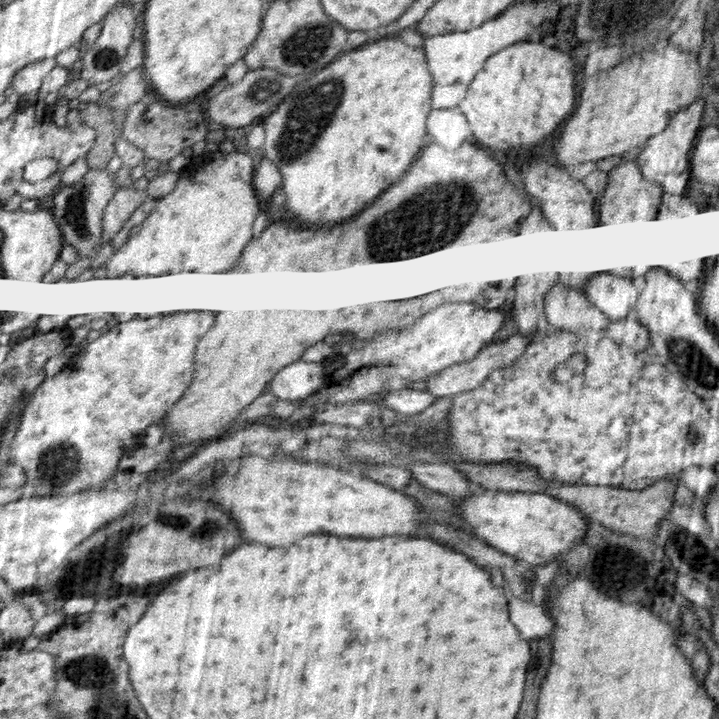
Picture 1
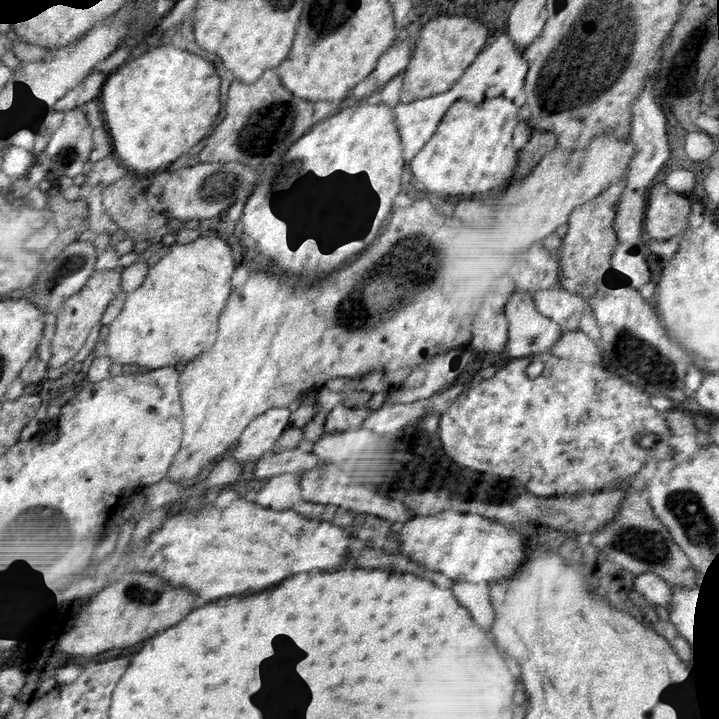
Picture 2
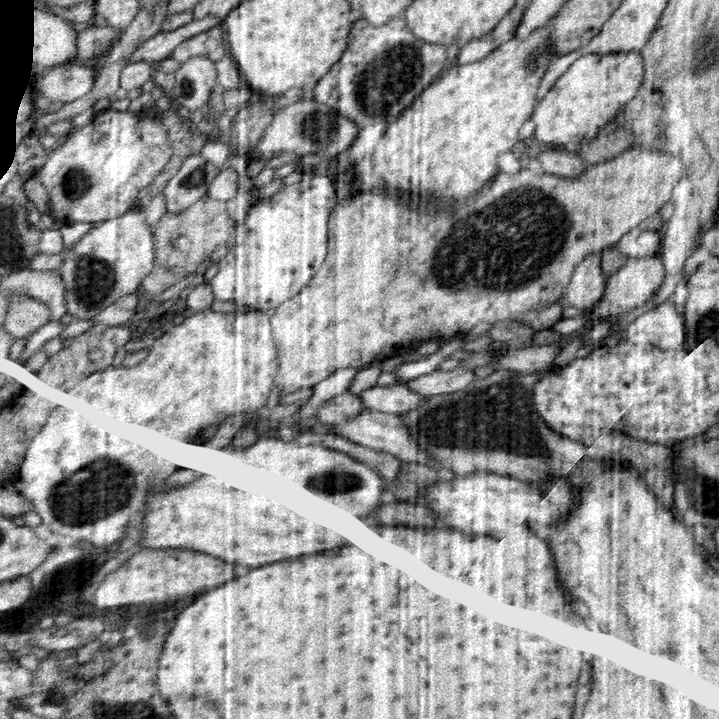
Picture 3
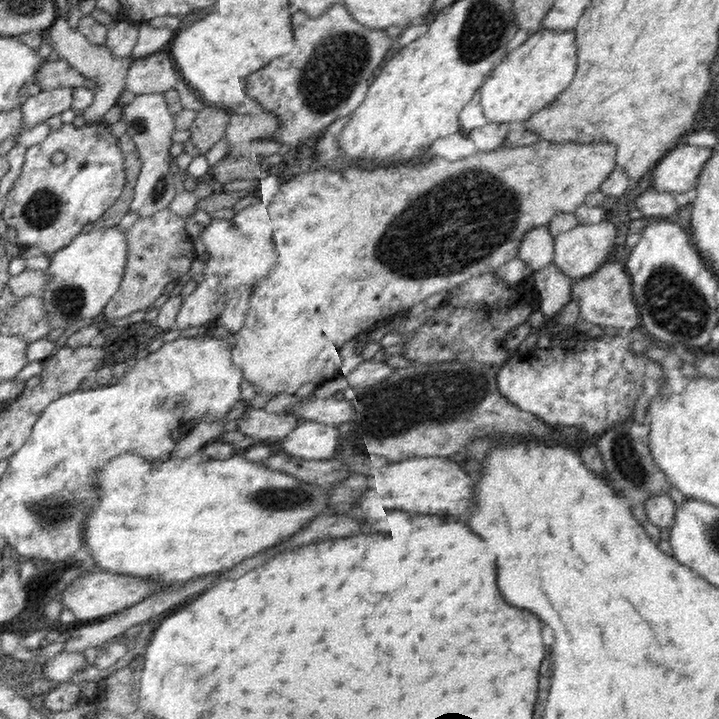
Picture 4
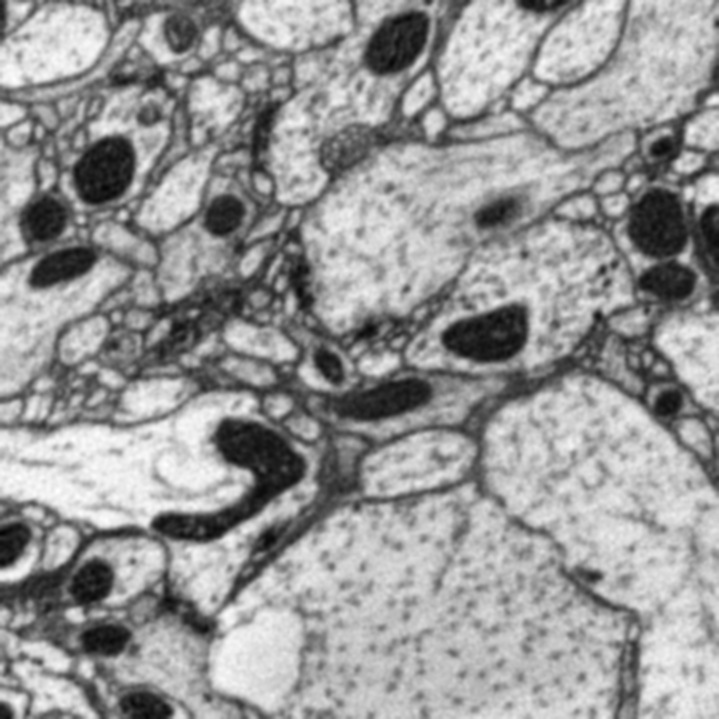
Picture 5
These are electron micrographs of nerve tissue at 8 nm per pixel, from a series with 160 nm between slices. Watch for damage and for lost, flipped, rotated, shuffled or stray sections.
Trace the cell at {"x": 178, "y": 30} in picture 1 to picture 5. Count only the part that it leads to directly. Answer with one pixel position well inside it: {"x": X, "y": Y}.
{"x": 306, "y": 3}

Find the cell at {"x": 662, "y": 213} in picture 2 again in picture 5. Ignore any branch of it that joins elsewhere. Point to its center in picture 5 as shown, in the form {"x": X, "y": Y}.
{"x": 709, "y": 129}

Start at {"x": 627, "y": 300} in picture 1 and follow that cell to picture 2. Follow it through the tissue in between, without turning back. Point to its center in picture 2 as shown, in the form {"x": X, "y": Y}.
{"x": 566, "y": 308}

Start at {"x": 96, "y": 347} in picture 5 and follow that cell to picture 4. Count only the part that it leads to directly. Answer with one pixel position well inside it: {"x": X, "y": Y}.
{"x": 6, "y": 356}

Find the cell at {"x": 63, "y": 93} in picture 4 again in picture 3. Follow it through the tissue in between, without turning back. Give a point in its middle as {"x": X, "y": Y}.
{"x": 158, "y": 48}

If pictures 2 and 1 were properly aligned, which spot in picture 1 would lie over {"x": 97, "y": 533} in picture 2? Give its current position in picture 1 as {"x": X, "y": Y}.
{"x": 118, "y": 468}

